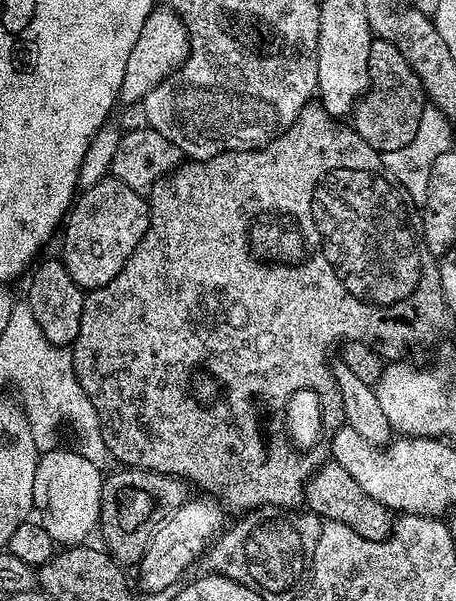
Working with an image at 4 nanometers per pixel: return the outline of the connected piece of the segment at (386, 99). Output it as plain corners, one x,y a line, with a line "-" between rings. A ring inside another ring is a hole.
379,38
373,39
368,63
368,91
357,100
350,113
351,127
375,152
393,152
406,147
414,139
425,106
424,87
406,58
402,58
398,46

